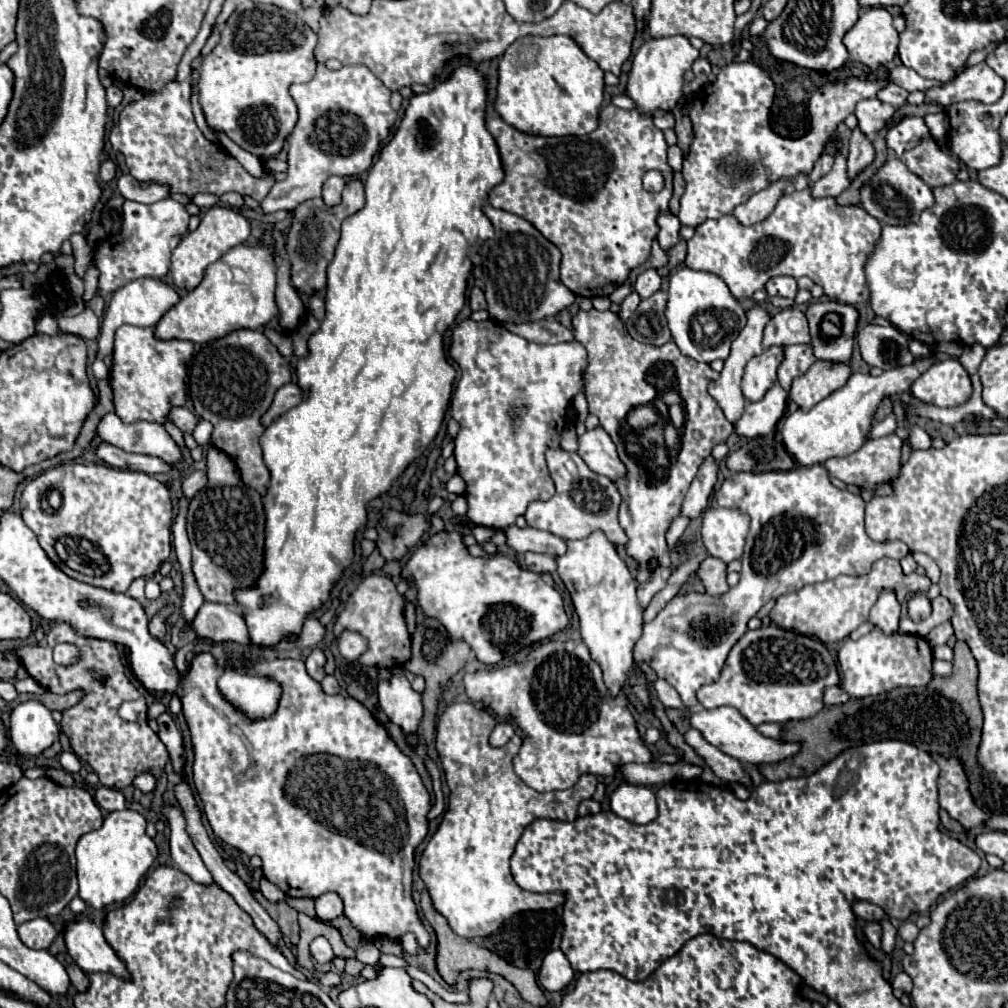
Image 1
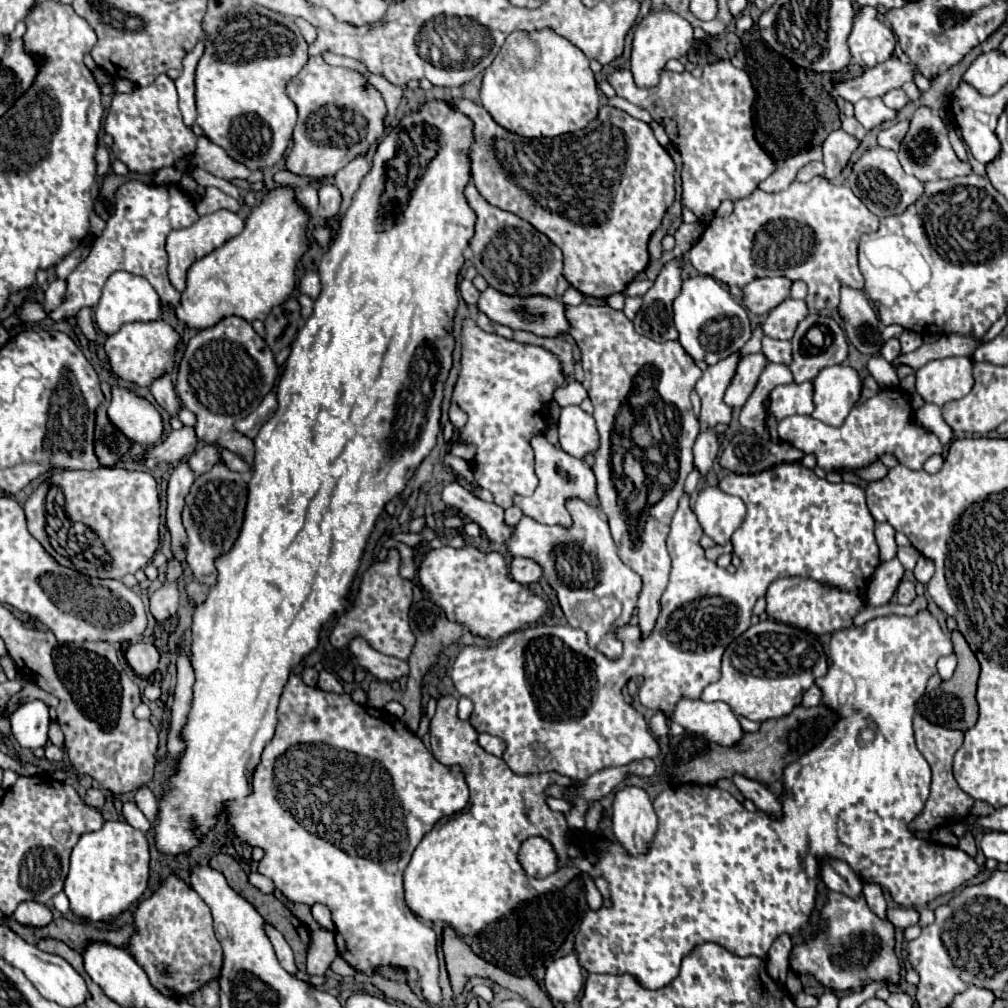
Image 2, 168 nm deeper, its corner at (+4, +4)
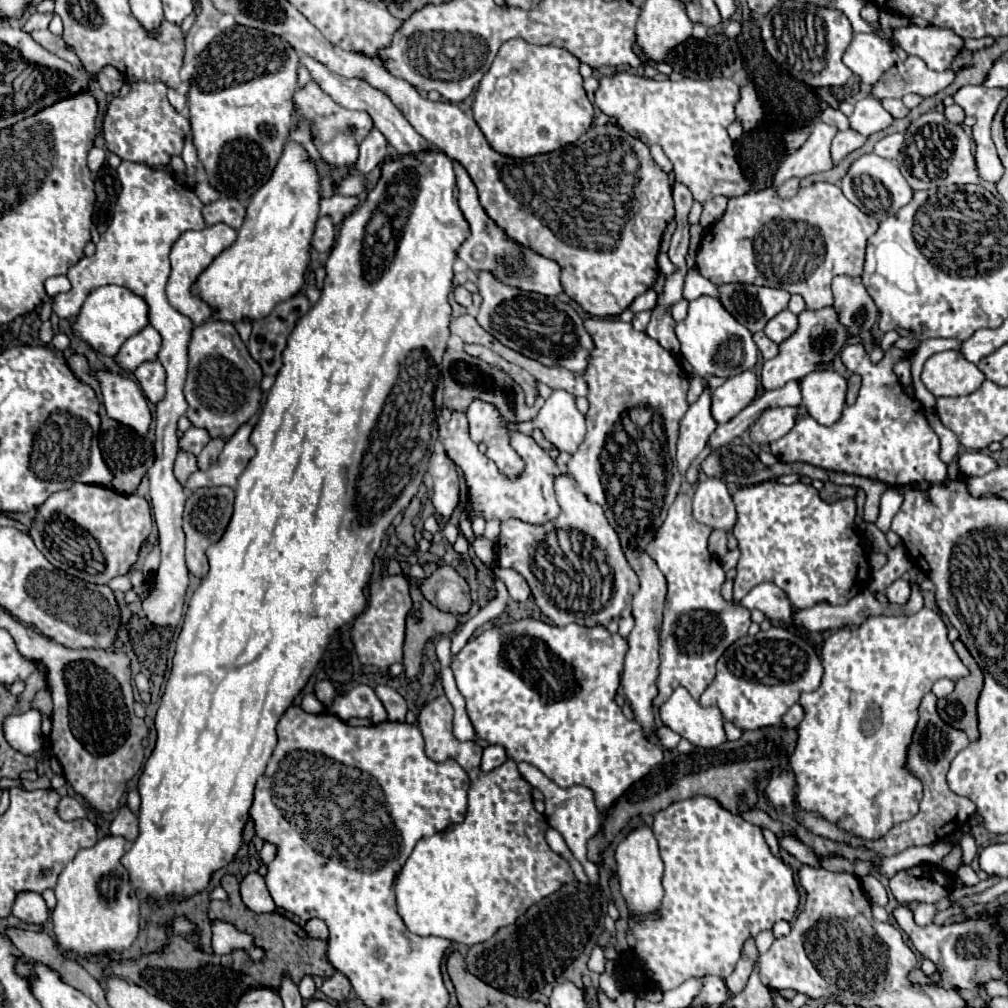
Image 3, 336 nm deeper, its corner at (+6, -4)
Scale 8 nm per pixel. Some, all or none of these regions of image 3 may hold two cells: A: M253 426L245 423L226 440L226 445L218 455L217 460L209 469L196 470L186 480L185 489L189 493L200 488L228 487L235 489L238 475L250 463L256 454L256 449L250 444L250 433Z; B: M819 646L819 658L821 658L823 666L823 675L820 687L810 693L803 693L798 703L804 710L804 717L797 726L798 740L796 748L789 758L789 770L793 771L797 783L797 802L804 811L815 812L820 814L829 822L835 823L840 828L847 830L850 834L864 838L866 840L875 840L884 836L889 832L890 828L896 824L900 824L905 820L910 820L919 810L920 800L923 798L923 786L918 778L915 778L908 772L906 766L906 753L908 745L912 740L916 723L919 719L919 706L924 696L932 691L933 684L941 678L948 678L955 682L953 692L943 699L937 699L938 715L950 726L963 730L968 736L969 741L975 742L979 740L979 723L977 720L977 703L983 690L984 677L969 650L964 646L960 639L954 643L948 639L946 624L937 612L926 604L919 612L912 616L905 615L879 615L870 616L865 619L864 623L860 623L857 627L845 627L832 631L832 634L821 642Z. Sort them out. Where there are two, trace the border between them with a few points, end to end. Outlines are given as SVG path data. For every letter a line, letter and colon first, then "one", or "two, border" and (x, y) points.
A: one
B: two, border (953, 643), (952, 646), (955, 652), (968, 671), (967, 674), (955, 682)

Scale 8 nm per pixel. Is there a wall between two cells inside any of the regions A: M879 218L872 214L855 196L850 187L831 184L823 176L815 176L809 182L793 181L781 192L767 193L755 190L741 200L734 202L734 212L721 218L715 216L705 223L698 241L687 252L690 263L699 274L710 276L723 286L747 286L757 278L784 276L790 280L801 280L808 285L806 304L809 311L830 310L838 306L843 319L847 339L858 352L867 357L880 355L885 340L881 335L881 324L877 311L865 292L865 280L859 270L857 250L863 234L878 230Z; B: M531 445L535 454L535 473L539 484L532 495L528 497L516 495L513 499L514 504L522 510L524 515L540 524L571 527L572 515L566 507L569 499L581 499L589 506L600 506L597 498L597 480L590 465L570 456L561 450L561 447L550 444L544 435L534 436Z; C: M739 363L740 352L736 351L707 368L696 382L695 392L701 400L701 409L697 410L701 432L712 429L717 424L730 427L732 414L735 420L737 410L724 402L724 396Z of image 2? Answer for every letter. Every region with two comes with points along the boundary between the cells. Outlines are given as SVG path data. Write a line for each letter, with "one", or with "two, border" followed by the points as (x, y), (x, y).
A: two, border (864, 291), (844, 285), (840, 289), (838, 306)
B: one
C: one

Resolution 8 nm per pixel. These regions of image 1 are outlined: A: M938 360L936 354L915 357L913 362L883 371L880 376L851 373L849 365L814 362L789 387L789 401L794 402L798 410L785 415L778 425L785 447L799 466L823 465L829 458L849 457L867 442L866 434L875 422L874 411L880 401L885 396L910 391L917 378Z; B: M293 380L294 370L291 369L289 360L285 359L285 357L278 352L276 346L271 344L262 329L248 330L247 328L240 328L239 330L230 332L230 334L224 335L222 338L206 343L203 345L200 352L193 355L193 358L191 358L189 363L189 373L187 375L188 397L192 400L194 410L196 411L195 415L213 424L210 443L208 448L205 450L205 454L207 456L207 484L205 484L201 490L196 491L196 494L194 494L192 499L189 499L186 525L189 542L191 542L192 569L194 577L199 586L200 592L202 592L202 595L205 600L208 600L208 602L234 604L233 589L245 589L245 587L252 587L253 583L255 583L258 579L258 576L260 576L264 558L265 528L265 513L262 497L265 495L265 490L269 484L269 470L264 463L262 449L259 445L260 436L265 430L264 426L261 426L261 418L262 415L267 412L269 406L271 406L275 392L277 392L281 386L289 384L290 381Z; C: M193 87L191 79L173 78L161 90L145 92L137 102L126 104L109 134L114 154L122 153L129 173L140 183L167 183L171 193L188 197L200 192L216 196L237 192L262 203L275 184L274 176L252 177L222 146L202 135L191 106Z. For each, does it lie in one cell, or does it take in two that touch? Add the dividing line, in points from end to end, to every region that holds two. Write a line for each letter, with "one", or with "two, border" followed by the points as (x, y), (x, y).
A: two, border (850, 372), (840, 387), (834, 389), (807, 411), (798, 409)
B: two, border (209, 446), (223, 451), (235, 465), (242, 480), (262, 495)
C: one

